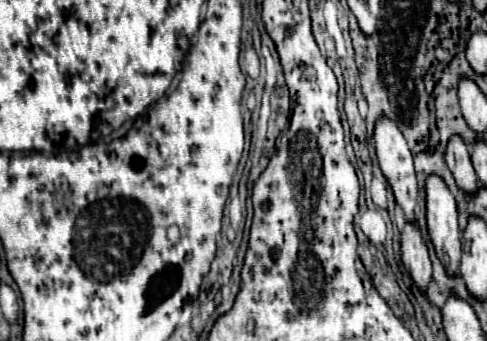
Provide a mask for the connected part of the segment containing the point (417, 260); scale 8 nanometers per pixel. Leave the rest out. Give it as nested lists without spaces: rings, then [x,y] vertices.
[[[405,222],[401,228],[401,256],[411,278],[425,292],[431,282],[431,260],[417,222]]]

